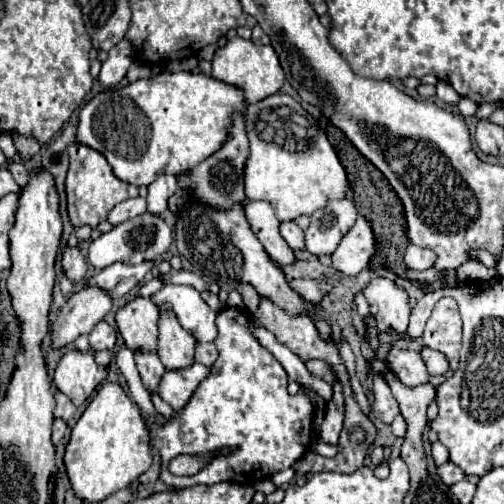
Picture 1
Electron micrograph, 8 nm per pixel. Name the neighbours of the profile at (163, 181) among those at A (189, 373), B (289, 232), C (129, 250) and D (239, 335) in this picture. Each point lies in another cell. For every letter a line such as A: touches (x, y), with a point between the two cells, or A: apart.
A: apart
B: apart
C: touches (154, 213)
D: apart

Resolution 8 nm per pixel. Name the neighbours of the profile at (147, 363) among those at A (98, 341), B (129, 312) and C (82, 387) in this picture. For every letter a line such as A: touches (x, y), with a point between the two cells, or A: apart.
A: apart
B: touches (145, 349)
C: apart

